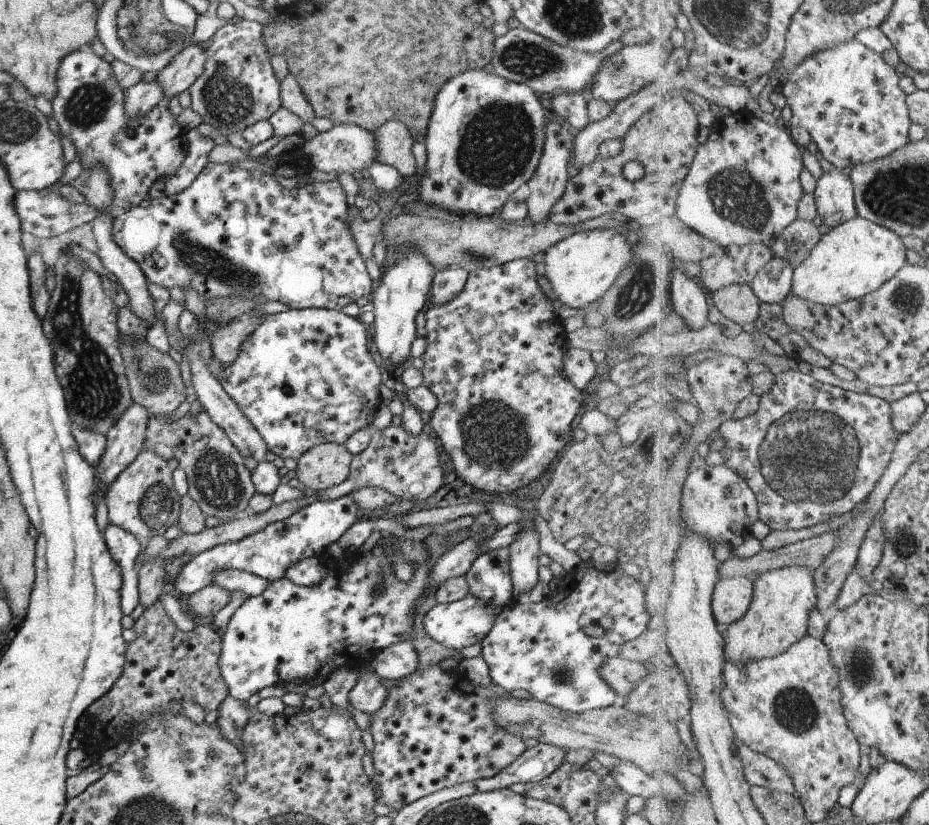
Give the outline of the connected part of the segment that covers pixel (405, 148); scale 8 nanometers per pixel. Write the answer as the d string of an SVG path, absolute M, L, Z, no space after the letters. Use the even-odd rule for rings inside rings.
M389 120L374 128L373 140L373 150L377 152L375 161L395 168L402 178L416 172L411 153L414 142L399 120Z

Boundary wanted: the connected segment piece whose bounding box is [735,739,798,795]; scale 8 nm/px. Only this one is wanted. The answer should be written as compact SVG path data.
M738 739L735 740L735 744L738 744L739 760L743 762L746 780L752 786L758 785L786 794L798 793L793 778L785 772L783 766L769 756L752 750Z

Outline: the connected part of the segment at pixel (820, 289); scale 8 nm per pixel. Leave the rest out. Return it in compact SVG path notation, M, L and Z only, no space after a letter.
M858 215L823 235L802 266L794 269L792 293L813 304L839 306L880 290L907 264L907 246L897 232Z

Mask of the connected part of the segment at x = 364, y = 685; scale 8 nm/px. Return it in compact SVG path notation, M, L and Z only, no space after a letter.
M371 671L365 676L358 676L353 689L348 693L348 704L359 712L371 715L383 706L387 696L386 687Z

